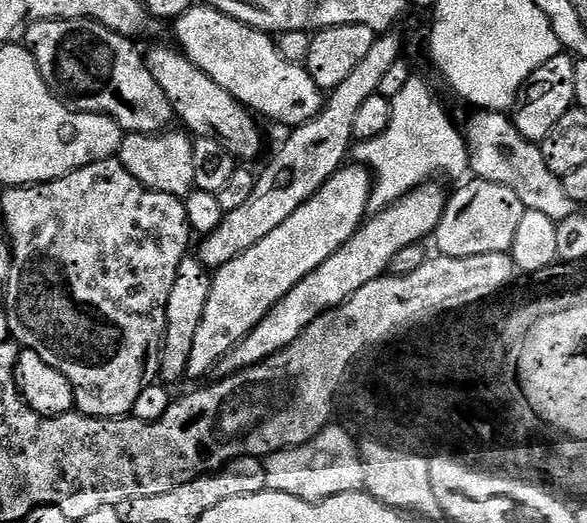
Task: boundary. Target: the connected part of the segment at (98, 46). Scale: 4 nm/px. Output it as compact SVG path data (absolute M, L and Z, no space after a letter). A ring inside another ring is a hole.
M45 20L34 22L27 29L25 45L35 57L37 68L48 86L66 100L80 114L104 114L118 124L124 132L132 134L158 134L166 131L173 122L173 111L161 84L153 80L142 53L135 51L136 43L122 38L117 32L105 28L100 22L73 20Z

